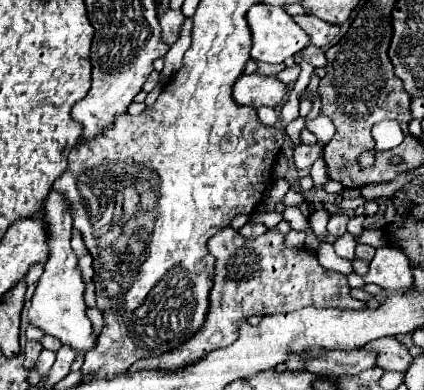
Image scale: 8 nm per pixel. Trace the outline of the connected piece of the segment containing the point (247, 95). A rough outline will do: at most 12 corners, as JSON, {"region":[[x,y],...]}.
{"region":[[242,74],[232,96],[252,108],[276,108],[286,84],[274,76]]}

